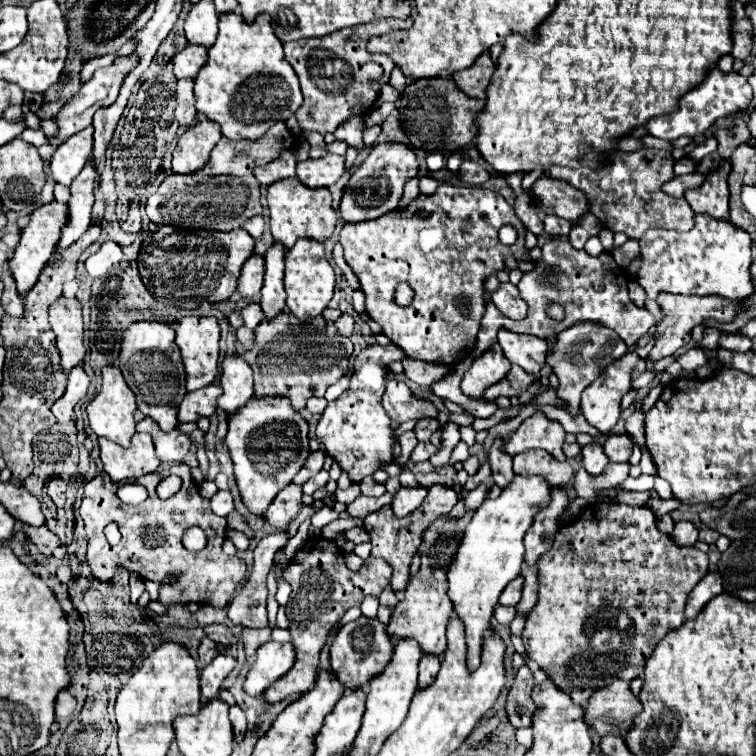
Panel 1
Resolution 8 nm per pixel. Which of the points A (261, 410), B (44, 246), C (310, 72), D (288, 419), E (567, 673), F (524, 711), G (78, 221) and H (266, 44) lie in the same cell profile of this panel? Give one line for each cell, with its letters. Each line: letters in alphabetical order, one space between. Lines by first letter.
A D
B
C
E
F
G
H

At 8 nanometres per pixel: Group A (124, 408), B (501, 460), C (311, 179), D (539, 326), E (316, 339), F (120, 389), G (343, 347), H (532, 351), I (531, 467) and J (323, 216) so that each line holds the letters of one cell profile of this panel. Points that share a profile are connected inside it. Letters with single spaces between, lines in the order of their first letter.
A F
B
C
D
E G
H
I
J

